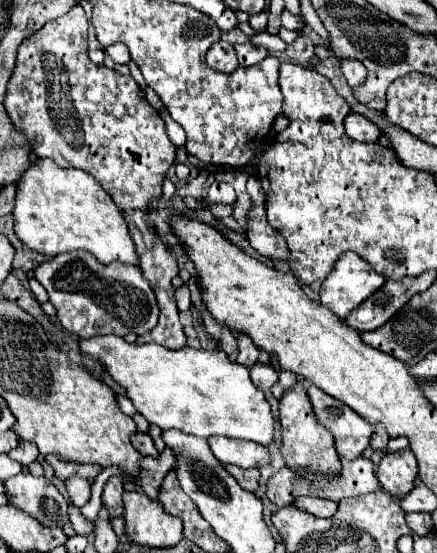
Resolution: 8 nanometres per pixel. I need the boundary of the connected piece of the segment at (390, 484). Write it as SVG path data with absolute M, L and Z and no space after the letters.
M409 448L399 452L385 452L377 468L377 478L383 484L383 490L391 496L411 492L417 480L415 454Z

